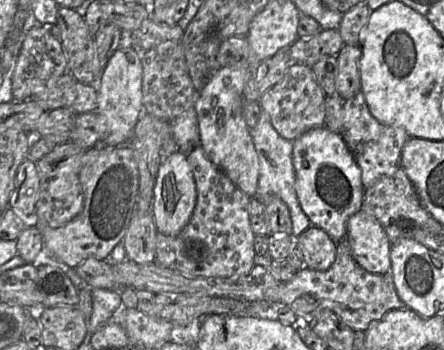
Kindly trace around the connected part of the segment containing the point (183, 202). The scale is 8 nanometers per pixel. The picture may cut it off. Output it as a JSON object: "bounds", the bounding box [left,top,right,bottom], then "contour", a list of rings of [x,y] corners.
{"bounds":[152,152,196,235],"contour":[[[175,152],[161,162],[153,189],[152,215],[160,234],[178,235],[189,223],[196,205],[196,191],[187,155]]]}

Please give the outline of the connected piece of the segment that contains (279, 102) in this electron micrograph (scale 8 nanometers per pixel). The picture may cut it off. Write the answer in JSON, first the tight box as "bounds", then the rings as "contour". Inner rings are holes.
{"bounds":[259,63,326,141],"contour":[[[291,63],[283,79],[259,98],[259,104],[270,116],[271,123],[279,135],[294,141],[310,129],[324,125],[326,97],[310,67]]]}

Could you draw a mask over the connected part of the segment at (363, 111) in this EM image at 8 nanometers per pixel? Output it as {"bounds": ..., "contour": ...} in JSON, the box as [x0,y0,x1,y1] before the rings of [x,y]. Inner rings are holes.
{"bounds":[340,91,410,188],"contour":[[[361,91],[354,97],[343,101],[343,110],[343,127],[340,135],[360,167],[362,185],[367,188],[380,177],[400,167],[401,151],[410,136],[403,128],[389,126],[375,119]]]}

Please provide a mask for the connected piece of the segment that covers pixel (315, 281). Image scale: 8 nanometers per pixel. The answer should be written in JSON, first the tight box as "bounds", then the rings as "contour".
{"bounds":[274,238,406,332],"contour":[[[346,238],[337,242],[335,261],[329,269],[315,271],[303,267],[290,281],[279,285],[279,302],[274,304],[288,307],[297,318],[303,318],[308,323],[313,323],[321,310],[331,311],[355,332],[365,332],[372,321],[380,320],[388,311],[406,307],[396,292],[390,272],[378,275],[362,268],[354,260]]]}

